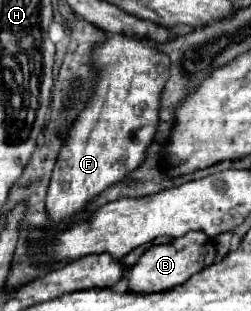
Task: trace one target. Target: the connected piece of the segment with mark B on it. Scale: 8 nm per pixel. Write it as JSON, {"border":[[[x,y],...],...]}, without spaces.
{"border":[[[188,233],[180,239],[174,239],[168,245],[152,245],[138,263],[128,273],[128,289],[136,289],[136,293],[160,293],[164,289],[172,289],[188,281],[188,277],[196,275],[200,269],[206,269],[216,261],[216,251],[208,235],[204,233]]]}

